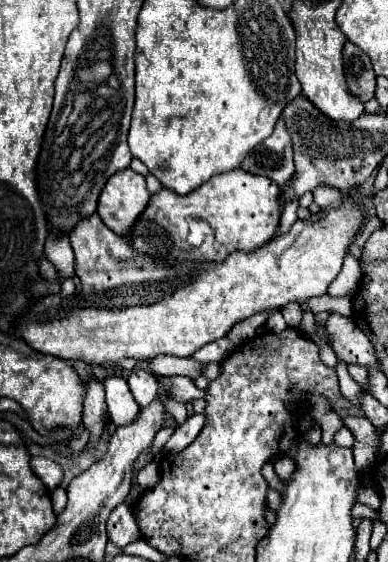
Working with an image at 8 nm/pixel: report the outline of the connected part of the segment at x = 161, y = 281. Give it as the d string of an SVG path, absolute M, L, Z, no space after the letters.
M348 198L346 202L342 202L342 206L338 210L326 210L322 212L320 216L312 216L308 222L302 222L298 220L292 230L288 234L284 234L282 238L278 240L270 240L268 244L260 247L260 250L256 250L254 254L244 254L244 252L234 252L230 254L230 258L226 258L224 264L212 264L212 262L206 262L206 264L182 264L178 270L174 268L164 268L162 264L154 264L152 258L148 256L142 256L142 254L136 254L130 246L126 246L126 242L122 242L122 238L118 234L114 234L102 220L98 214L92 214L88 218L82 218L70 232L70 244L74 248L74 254L76 254L76 276L80 278L82 282L82 294L76 298L72 298L70 302L60 302L60 298L44 298L42 302L38 302L30 312L28 316L20 318L18 322L18 334L38 352L44 352L44 354L52 354L52 356L58 356L58 358L72 358L72 360L84 360L84 362L96 362L96 364L104 364L104 362L118 362L122 358L136 358L136 360L146 360L146 358L154 358L158 354L172 354L172 356L190 356L192 352L196 352L198 348L202 348L204 344L208 342L214 342L218 338L222 338L234 322L238 320L244 320L244 318L250 318L252 314L258 314L266 308L280 308L284 306L286 302L298 302L298 300L304 300L304 298L310 298L310 296L320 296L320 294L326 294L326 288L330 286L330 282L340 274L340 268L342 268L342 260L344 260L344 254L348 250L348 246L352 244L354 236L360 232L360 226L362 226L362 212L358 208L358 204Z

